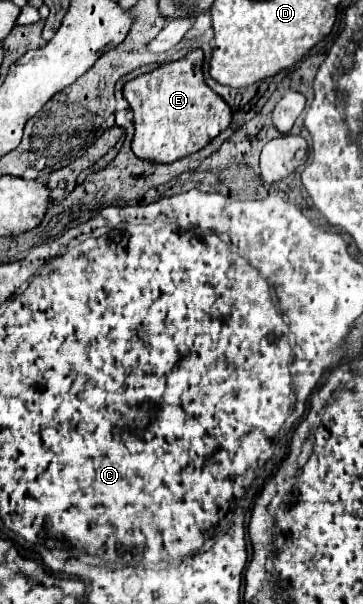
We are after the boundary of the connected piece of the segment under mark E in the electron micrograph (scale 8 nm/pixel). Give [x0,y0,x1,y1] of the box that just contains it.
[124,49,232,163]

